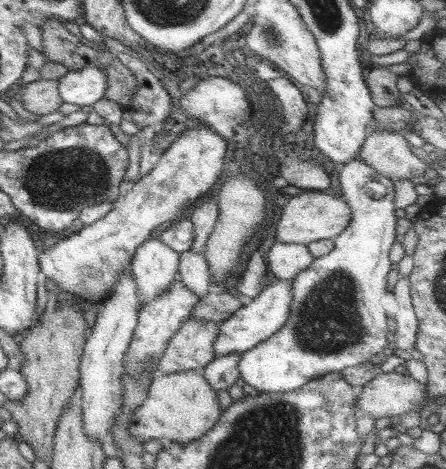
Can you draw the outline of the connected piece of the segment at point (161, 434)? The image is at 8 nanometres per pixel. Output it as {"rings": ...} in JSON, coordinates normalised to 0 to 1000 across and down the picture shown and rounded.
{"rings":[[[417,791],[383,800],[354,797],[332,823],[332,844],[296,878],[287,923],[314,942],[354,940],[377,953],[381,945],[426,945],[462,928],[493,893],[496,868],[491,842],[453,797],[439,791]]]}

